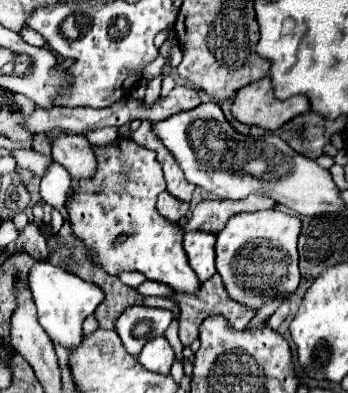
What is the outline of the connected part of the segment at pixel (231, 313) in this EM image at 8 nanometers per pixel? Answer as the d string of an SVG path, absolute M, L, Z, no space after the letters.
M218 274L202 282L198 294L176 294L176 300L180 306L180 340L184 346L190 346L198 338L198 326L210 314L224 314L238 330L246 328L254 318L254 310L228 298Z

